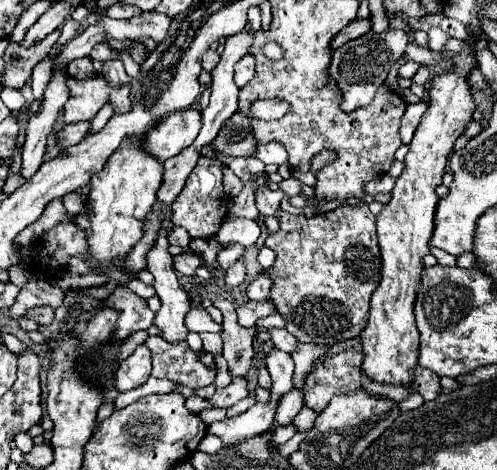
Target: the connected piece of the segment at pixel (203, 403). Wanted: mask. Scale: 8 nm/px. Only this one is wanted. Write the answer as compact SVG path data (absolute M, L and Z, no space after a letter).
M190 396L190 398L186 400L186 406L188 406L192 412L202 412L202 410L208 410L208 408L216 408L210 400L200 398L200 396Z

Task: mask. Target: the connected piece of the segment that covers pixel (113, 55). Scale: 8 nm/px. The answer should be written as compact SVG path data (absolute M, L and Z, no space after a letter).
M98 44L98 46L94 46L94 48L92 48L90 58L92 58L92 60L96 60L96 62L106 62L106 60L116 60L120 54L122 54L120 50L110 48L108 44Z

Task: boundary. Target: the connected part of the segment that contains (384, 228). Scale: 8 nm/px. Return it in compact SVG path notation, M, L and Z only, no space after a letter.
M474 50L456 54L452 58L454 72L432 80L430 106L422 116L420 126L410 142L406 168L392 188L392 200L378 216L378 240L382 252L382 280L370 300L370 320L360 334L364 358L364 372L376 382L412 384L412 372L418 360L418 328L414 320L416 288L420 288L422 258L430 252L430 238L434 232L434 210L438 204L436 188L442 184L444 166L452 152L456 138L472 120L474 102L466 82L470 70L476 66Z

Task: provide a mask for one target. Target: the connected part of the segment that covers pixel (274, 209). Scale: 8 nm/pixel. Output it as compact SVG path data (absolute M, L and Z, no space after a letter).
M266 186L256 190L256 206L260 210L262 216L274 216L278 218L278 212L280 212L280 202L282 202L282 192L276 190L268 190Z

